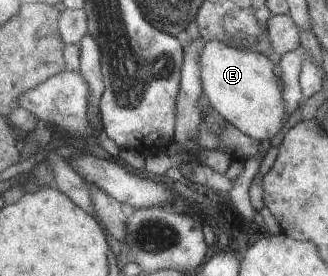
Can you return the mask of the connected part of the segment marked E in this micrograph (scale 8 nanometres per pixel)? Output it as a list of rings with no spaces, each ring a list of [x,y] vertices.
[[[216,40],[205,42],[199,59],[203,93],[212,109],[244,135],[259,141],[272,139],[286,125],[286,107],[282,97],[282,81],[274,73],[266,54],[239,50]]]

